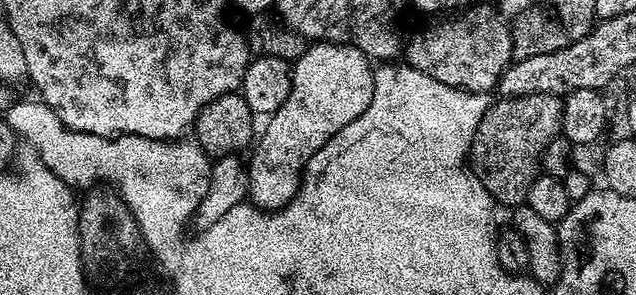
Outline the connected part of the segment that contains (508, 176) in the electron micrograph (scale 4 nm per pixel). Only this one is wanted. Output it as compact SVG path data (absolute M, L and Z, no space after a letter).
M534 93L492 100L481 123L477 123L469 154L469 168L500 206L524 204L529 187L540 176L547 144L560 136L562 127L563 101L556 94Z

